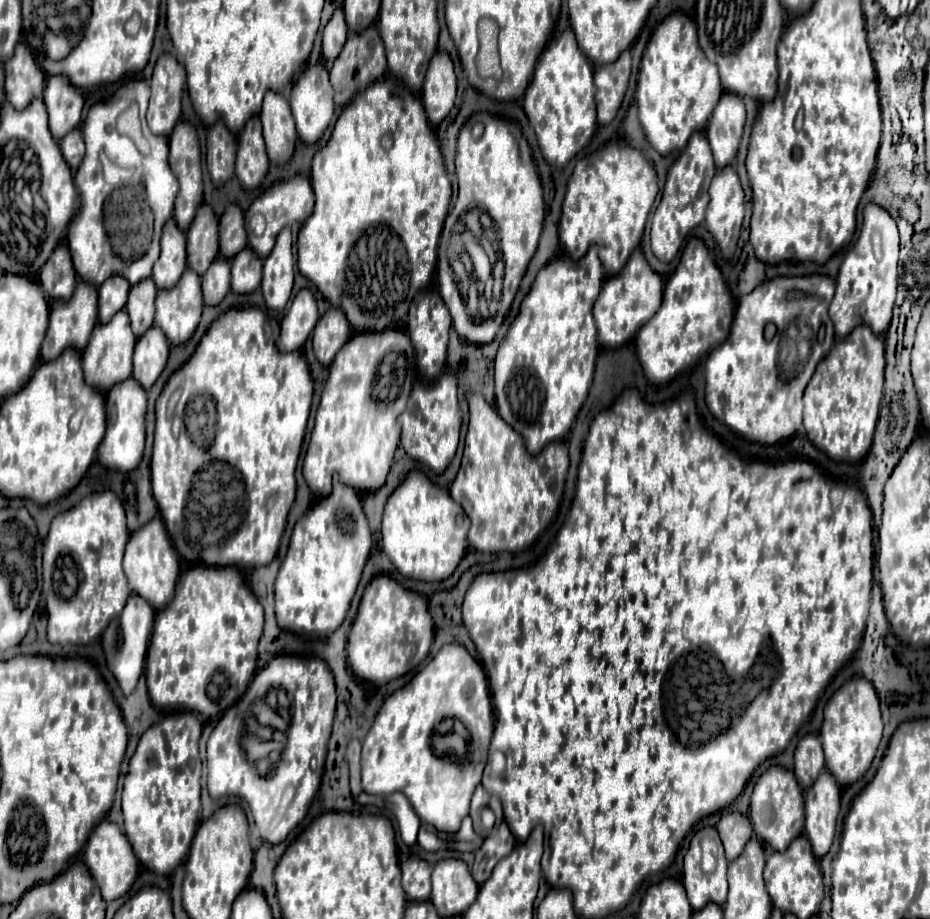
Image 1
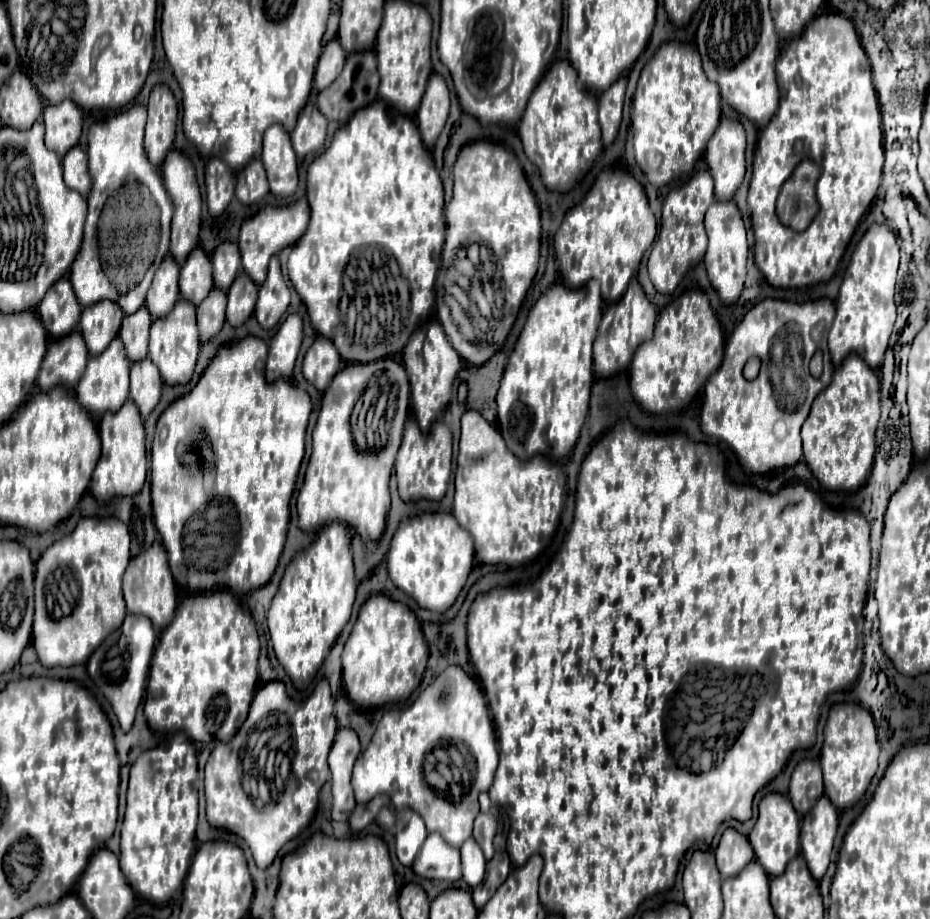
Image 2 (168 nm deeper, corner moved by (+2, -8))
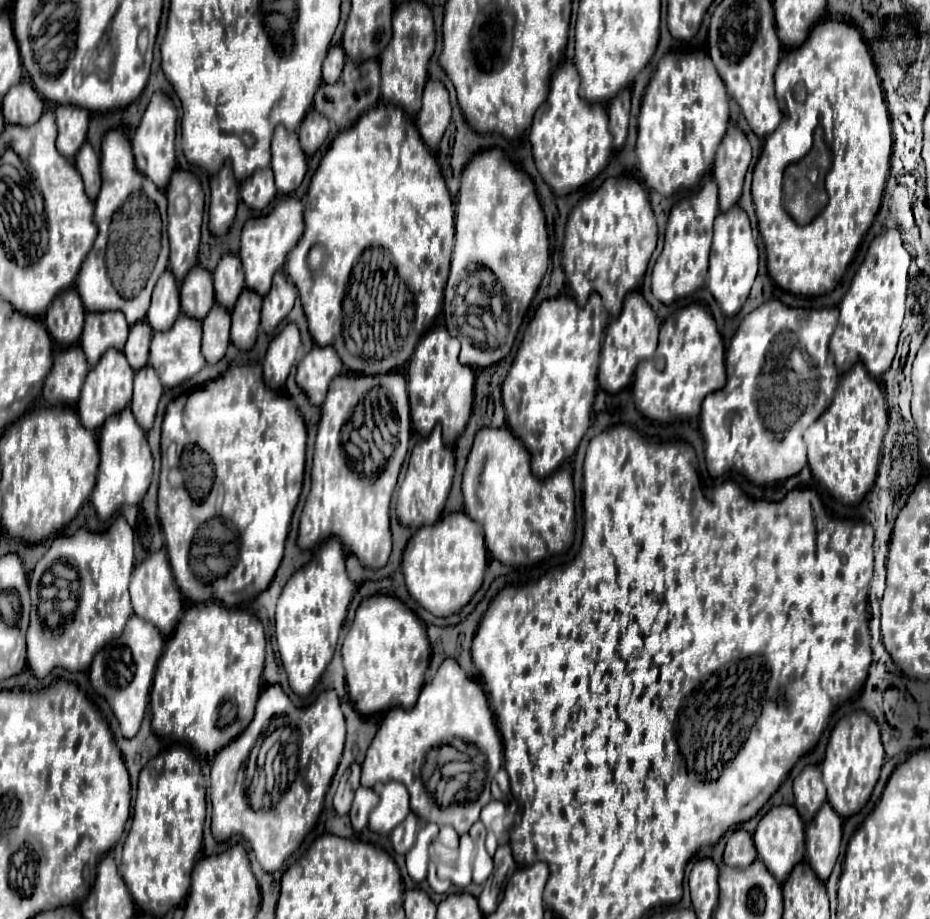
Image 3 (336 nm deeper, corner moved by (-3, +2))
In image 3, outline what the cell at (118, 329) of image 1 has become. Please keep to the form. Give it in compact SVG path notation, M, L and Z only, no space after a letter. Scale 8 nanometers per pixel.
M107 350L107 354L103 354L103 358L99 360L99 366L93 366L85 378L81 398L77 402L77 414L81 424L87 430L99 430L109 416L119 414L123 408L129 406L131 396L133 396L133 370L125 354L119 354L119 350Z

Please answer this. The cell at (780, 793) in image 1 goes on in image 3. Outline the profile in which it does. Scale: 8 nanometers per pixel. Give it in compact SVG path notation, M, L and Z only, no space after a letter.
M789 804L773 806L759 822L753 834L753 840L755 840L759 860L767 866L767 870L781 884L787 880L791 870L805 858L805 826L803 826L803 820L799 818L799 812Z

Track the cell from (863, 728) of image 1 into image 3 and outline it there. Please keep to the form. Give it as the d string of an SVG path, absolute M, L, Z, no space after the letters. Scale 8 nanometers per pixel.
M853 712L839 720L839 724L833 728L825 758L821 762L823 782L827 788L827 798L831 808L841 816L849 818L869 802L871 792L879 780L879 772L885 760L879 726L867 712Z

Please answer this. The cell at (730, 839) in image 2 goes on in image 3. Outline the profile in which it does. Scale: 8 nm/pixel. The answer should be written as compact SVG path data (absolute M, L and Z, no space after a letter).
M735 830L727 840L723 862L733 868L747 868L755 860L757 860L757 850L753 846L751 834L745 830Z

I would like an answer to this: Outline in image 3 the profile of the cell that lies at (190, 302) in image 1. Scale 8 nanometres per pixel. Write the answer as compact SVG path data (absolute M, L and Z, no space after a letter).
M179 314L175 324L171 326L171 330L153 334L149 366L157 372L157 376L161 378L161 384L165 388L175 388L175 386L183 384L185 380L193 378L205 366L205 358L201 354L201 330L199 330L199 326L201 326L201 322L191 322L191 318L183 318L183 314Z

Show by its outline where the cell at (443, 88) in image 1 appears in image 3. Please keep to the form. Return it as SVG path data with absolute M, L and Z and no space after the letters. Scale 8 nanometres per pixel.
M429 80L423 92L423 108L417 116L417 128L429 150L439 146L445 128L451 120L451 104L449 92L441 82Z

